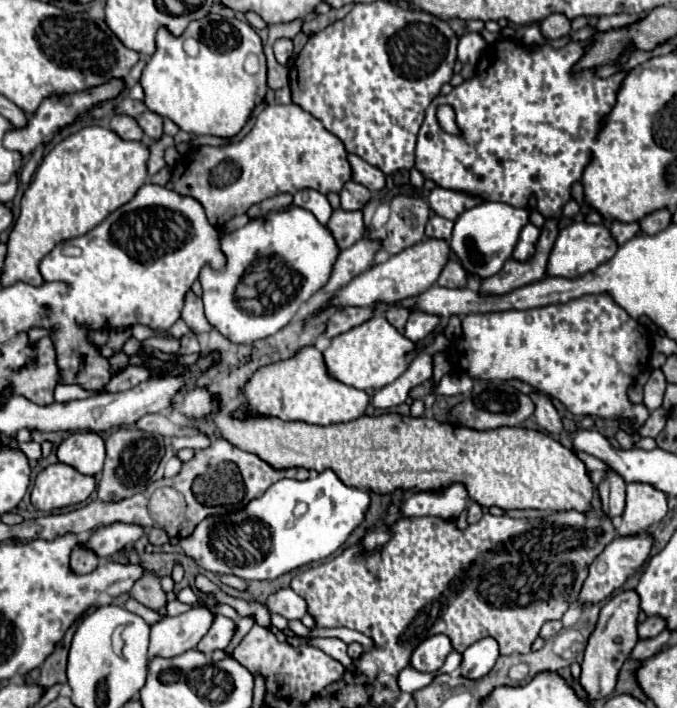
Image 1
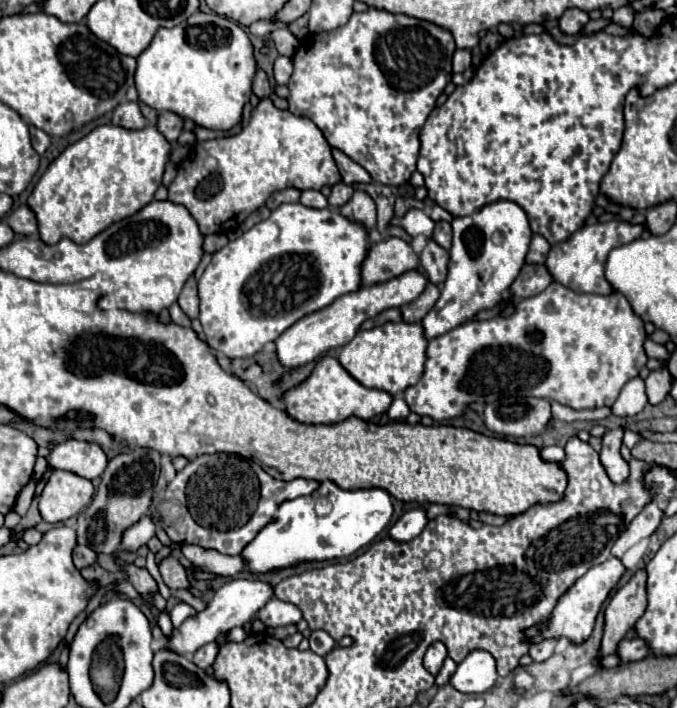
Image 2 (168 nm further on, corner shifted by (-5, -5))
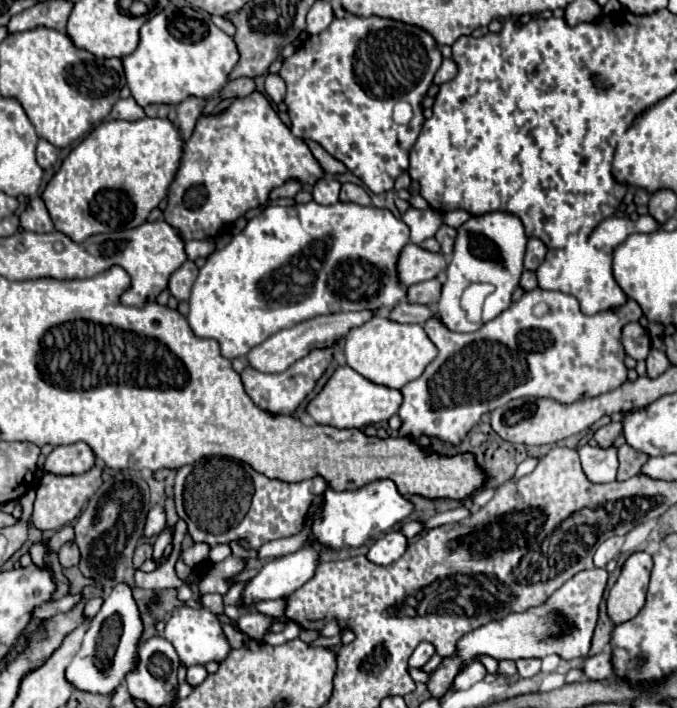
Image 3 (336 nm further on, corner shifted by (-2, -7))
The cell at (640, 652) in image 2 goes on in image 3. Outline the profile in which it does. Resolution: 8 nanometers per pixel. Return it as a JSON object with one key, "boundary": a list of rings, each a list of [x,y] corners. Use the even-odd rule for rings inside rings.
{"boundary":[[[602,652],[596,654],[592,658],[586,658],[584,662],[584,676],[590,680],[604,680],[604,678],[612,678],[614,670],[612,670],[612,654],[610,652]]]}

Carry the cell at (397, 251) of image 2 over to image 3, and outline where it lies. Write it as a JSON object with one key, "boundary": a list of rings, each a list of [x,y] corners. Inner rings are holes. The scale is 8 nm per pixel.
{"boundary":[[[408,244],[400,252],[396,268],[398,268],[400,284],[404,288],[408,288],[422,280],[436,278],[440,272],[444,272],[446,262],[444,262],[442,254],[432,254],[428,250],[422,250],[416,244]]]}

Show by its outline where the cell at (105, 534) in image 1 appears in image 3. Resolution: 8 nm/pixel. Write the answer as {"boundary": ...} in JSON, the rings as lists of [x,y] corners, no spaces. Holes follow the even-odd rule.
{"boundary":[[[156,506],[148,512],[148,518],[146,518],[146,526],[144,526],[144,536],[146,538],[152,538],[152,536],[158,536],[162,532],[166,524],[166,514],[164,514],[164,508],[162,506]]]}

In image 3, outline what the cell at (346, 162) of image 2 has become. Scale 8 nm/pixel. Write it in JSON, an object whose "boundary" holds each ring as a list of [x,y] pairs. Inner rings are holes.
{"boundary":[[[306,140],[306,144],[310,146],[310,150],[312,150],[312,154],[314,154],[314,158],[320,162],[320,166],[326,170],[326,174],[332,174],[332,176],[336,176],[336,174],[344,174],[344,172],[348,172],[348,168],[342,164],[342,162],[336,162],[336,158],[332,158],[318,142],[312,142],[312,140]]]}

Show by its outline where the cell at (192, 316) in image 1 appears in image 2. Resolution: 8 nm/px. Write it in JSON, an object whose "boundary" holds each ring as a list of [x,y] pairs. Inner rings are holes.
{"boundary":[[[189,276],[189,280],[185,282],[177,302],[179,302],[181,310],[189,318],[197,318],[199,316],[199,296],[197,296],[197,280],[195,280],[195,276]]]}

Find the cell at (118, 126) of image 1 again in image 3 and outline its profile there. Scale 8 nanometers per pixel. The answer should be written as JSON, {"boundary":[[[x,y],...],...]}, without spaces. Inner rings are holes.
{"boundary":[[[130,96],[126,100],[118,100],[110,112],[110,118],[112,120],[128,120],[128,122],[134,122],[134,120],[140,120],[144,118],[144,110],[136,104],[136,100]]]}

